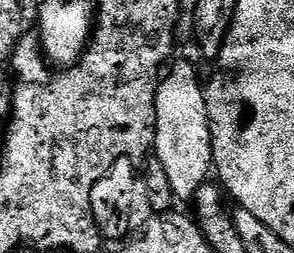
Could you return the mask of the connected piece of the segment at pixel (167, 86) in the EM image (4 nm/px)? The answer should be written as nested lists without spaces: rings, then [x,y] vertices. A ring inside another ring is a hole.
[[[178,64],[159,79],[156,94],[156,130],[154,131],[153,155],[168,174],[168,186],[172,186],[179,201],[193,201],[195,192],[207,183],[214,162],[210,149],[210,120],[206,117],[206,94],[198,85],[194,68],[190,64]]]

